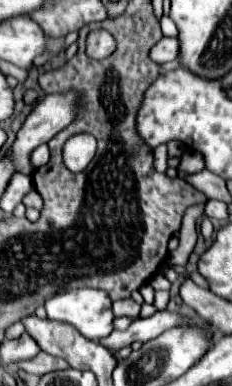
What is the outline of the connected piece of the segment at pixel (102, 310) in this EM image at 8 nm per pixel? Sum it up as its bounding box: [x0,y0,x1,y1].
[45,289,113,341]

